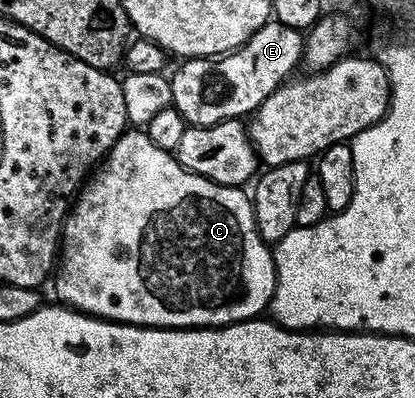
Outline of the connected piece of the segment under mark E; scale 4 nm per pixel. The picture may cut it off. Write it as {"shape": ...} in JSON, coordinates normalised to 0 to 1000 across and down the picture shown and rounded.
{"shape":[[[648,48],[598,106],[535,141],[472,141],[448,146],[407,193],[414,269],[458,317],[511,317],[542,302],[571,302],[610,286],[622,269],[701,198],[716,161],[733,151],[733,90],[704,65],[684,65]]]}

